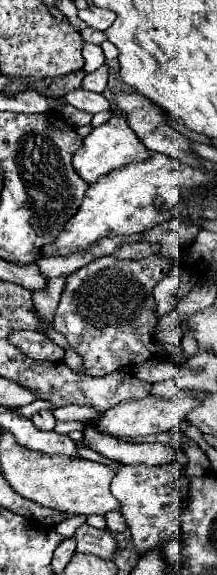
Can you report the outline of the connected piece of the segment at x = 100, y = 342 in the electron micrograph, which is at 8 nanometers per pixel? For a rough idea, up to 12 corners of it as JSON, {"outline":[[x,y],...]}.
{"outline":[[96,258],[66,276],[50,328],[92,376],[152,356],[170,262]]}

